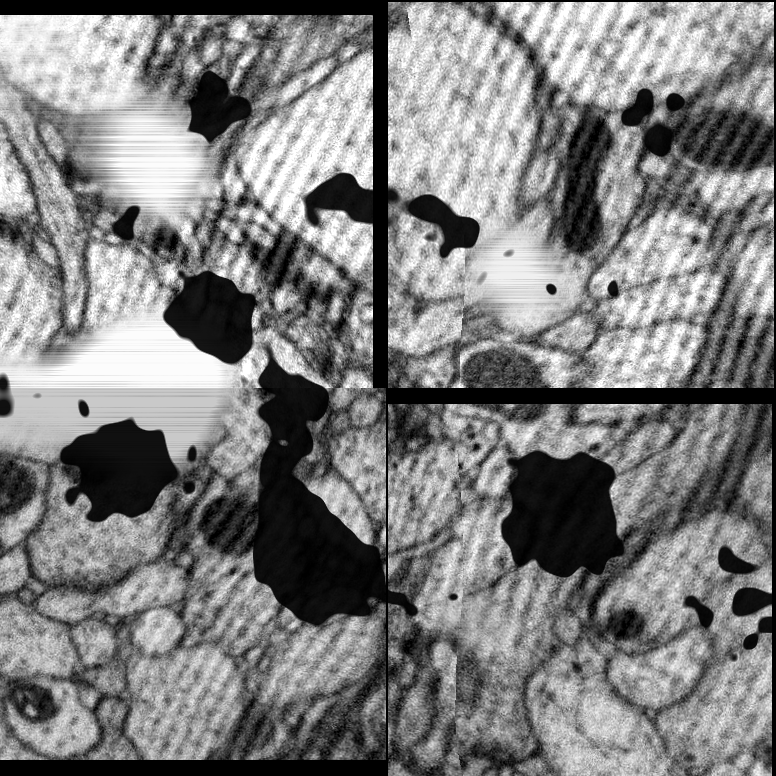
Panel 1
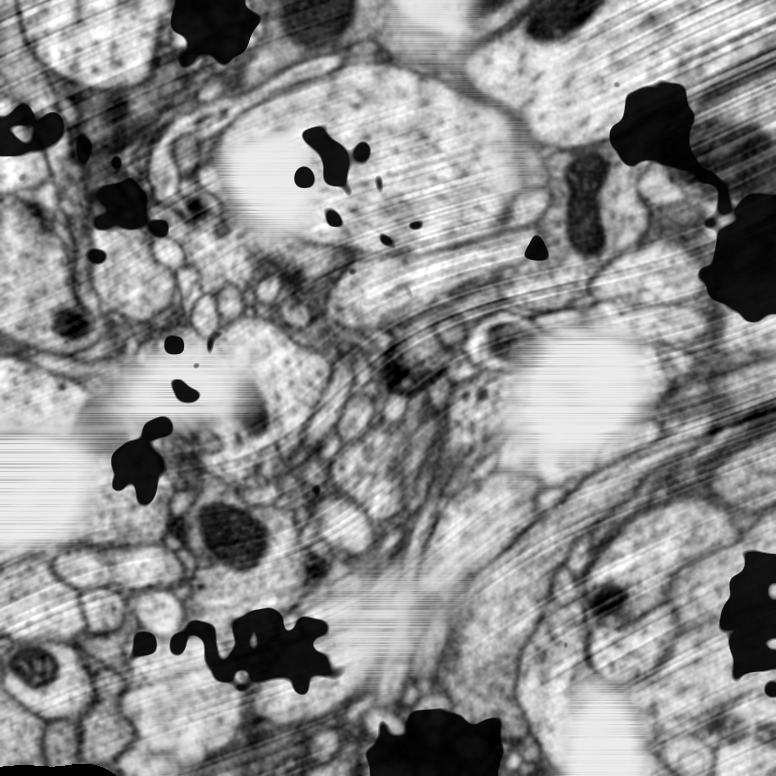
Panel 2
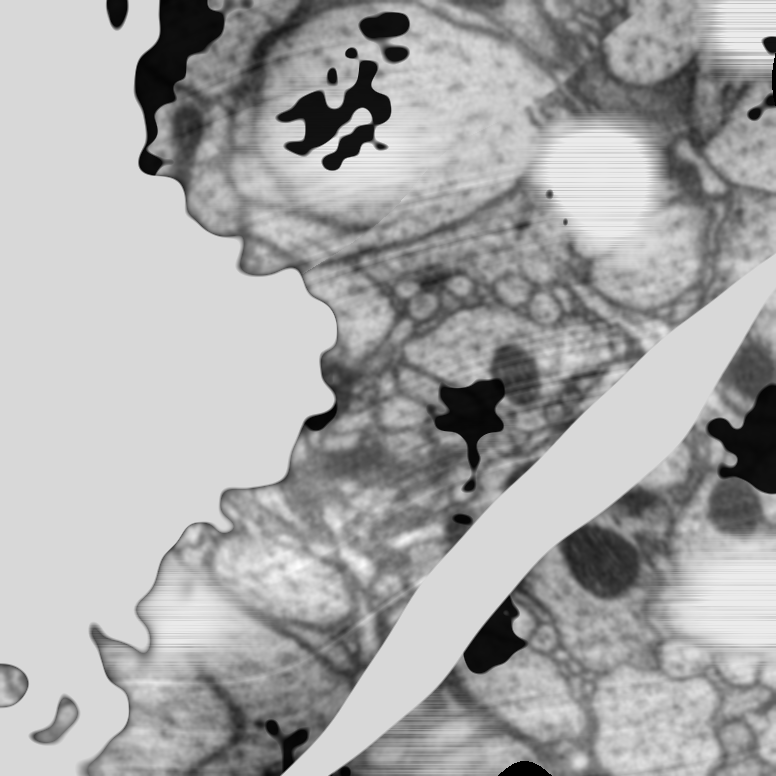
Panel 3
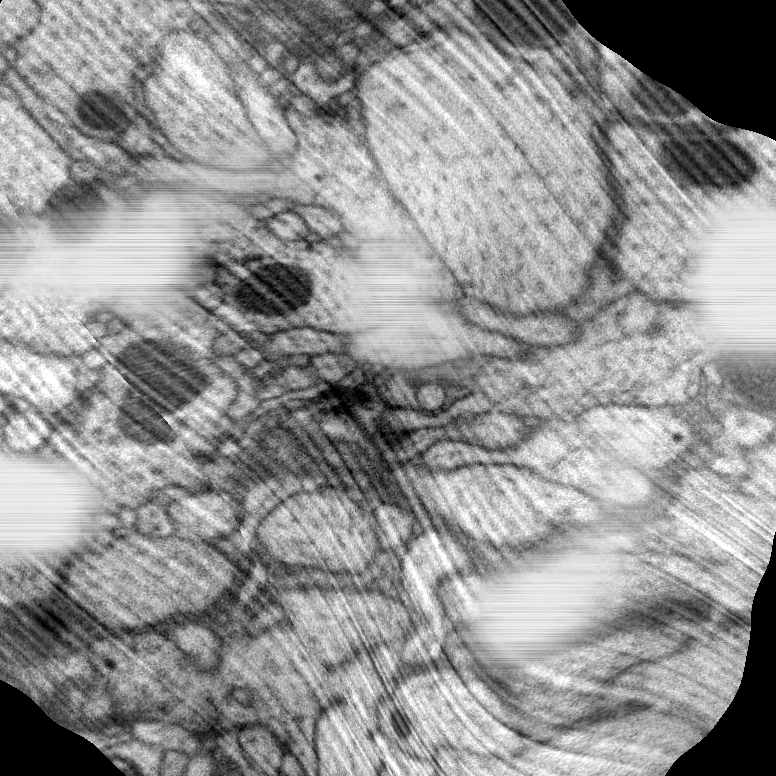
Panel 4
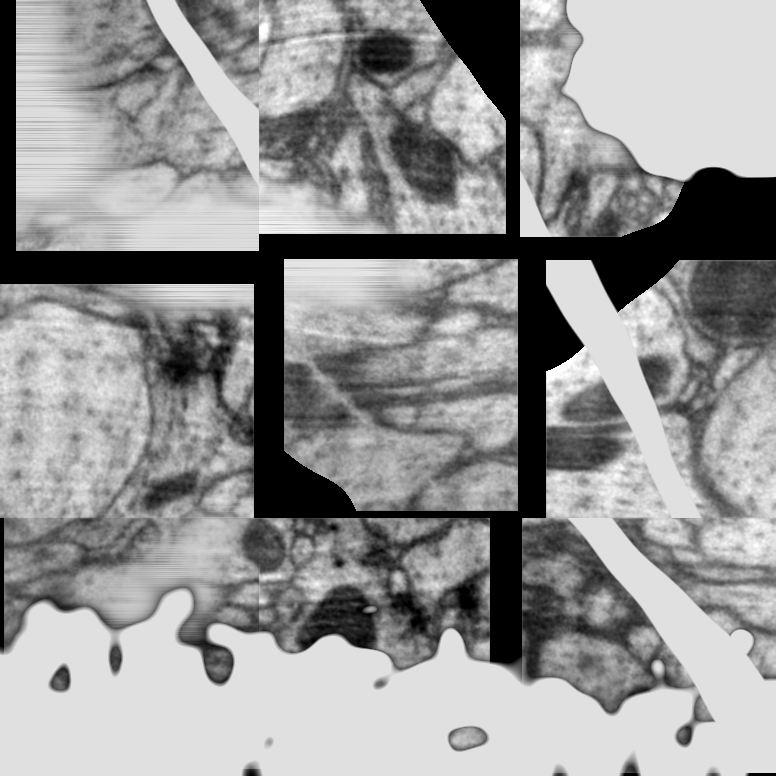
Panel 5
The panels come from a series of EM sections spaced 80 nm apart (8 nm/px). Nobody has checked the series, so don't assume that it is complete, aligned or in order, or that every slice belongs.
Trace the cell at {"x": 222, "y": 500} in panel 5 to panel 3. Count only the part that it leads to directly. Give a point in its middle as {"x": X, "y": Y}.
{"x": 513, "y": 291}

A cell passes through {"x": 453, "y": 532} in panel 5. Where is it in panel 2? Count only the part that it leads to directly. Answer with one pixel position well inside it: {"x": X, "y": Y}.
{"x": 138, "y": 567}

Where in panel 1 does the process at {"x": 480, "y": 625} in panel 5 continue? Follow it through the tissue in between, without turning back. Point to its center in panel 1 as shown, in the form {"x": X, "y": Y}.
{"x": 109, "y": 680}

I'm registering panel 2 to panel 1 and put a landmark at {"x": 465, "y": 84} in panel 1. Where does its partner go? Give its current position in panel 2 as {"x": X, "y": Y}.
{"x": 450, "y": 144}

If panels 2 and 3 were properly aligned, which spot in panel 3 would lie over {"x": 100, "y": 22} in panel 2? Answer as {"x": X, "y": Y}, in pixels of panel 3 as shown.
{"x": 639, "y": 20}

